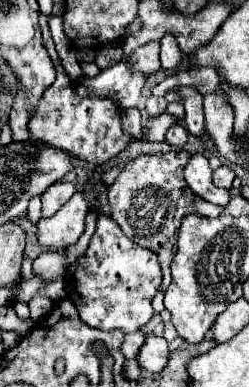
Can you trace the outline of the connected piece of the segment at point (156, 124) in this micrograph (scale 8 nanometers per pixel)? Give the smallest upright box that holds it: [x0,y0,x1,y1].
[141,115,181,143]

